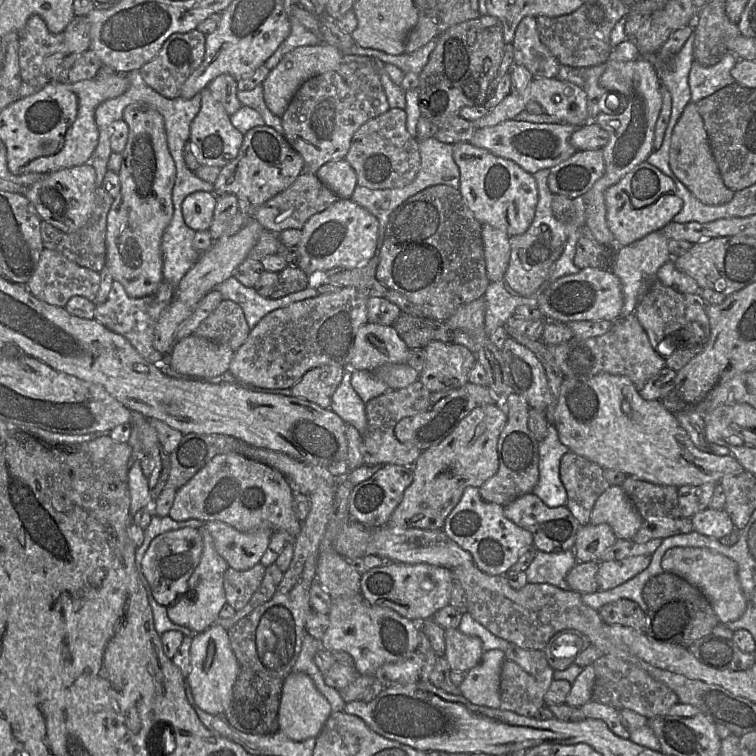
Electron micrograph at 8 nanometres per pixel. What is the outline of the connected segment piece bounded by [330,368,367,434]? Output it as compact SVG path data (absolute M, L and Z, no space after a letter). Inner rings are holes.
M345 368L342 381L332 396L330 410L362 434L367 427L366 407L351 385L351 375L352 370Z

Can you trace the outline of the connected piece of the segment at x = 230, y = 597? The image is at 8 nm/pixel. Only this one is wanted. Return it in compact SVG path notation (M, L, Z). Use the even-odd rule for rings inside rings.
M258 563L251 569L239 571L229 567L224 574L224 591L227 603L235 611L242 609L259 588L266 567Z

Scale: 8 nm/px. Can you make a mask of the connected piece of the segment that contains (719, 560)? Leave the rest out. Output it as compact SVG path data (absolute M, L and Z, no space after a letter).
M673 547L662 557L663 571L676 574L698 588L711 604L720 623L738 620L746 611L747 599L738 578L736 563L717 552L703 547Z

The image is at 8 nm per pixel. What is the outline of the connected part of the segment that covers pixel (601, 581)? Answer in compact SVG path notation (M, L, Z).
M639 555L622 560L600 561L597 583L600 590L613 589L630 580L644 569L651 561L651 556Z

